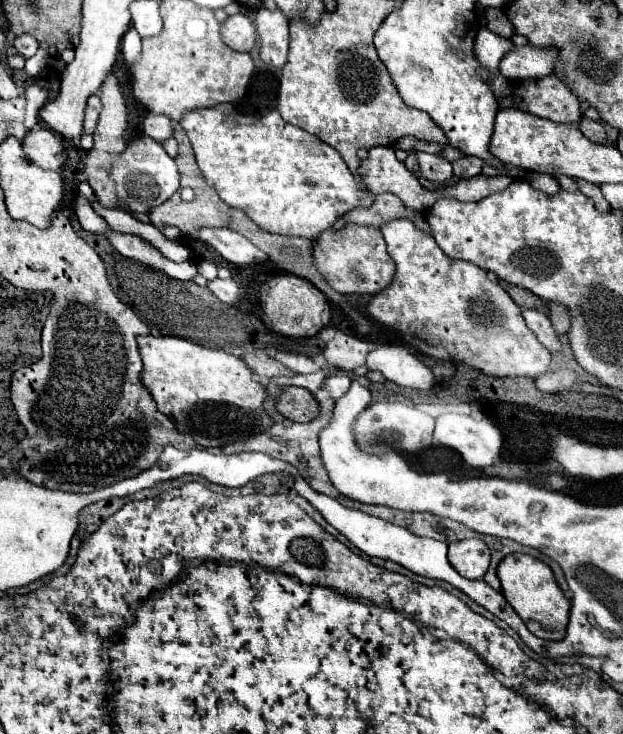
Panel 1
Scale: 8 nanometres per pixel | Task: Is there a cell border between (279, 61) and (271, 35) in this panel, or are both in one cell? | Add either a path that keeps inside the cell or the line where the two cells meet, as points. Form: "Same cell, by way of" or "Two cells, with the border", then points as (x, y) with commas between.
Same cell, by way of (284, 51)

